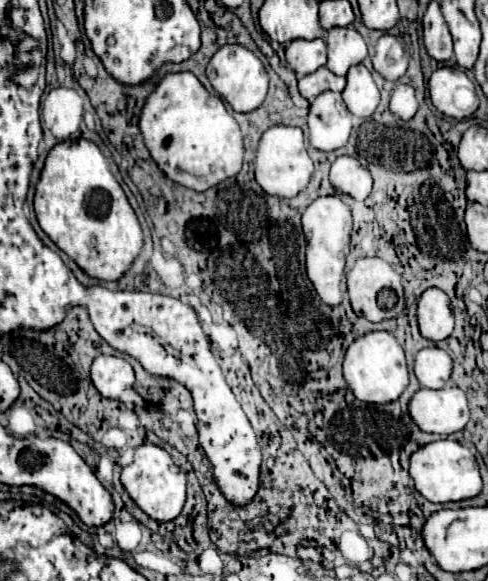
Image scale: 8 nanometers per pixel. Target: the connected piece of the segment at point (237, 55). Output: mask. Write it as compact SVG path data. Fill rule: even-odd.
M241 44L221 46L207 66L207 78L213 84L213 88L221 94L221 98L225 98L231 104L235 112L251 112L259 108L267 96L267 84L269 84L267 70L263 62Z

